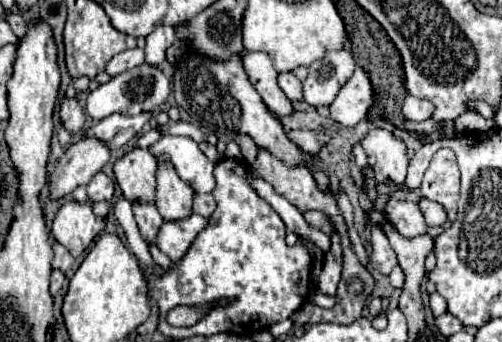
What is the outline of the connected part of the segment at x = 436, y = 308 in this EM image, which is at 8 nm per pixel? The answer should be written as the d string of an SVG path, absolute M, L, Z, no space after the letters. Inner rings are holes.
M432 293L432 295L430 295L430 309L432 309L432 315L434 315L434 317L444 315L444 313L446 313L446 301L444 301L438 293Z

